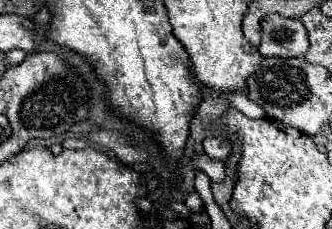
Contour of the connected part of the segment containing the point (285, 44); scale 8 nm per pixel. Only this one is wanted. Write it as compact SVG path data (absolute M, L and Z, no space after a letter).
M270 16L262 22L262 44L260 54L266 58L300 58L308 52L308 30L296 18Z

